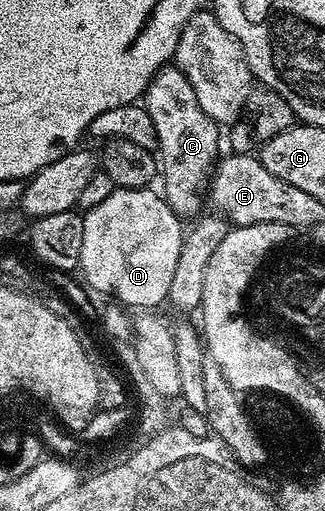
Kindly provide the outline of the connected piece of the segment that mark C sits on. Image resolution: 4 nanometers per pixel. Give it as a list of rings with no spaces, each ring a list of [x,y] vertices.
[[[166,66],[157,71],[145,91],[143,107],[147,114],[151,114],[151,122],[155,126],[159,184],[165,187],[165,200],[175,215],[196,217],[202,211],[200,208],[207,204],[209,181],[222,151],[221,144],[223,148],[222,129],[203,112],[199,98],[195,98],[195,90],[191,90],[191,82],[187,82],[176,66]]]

